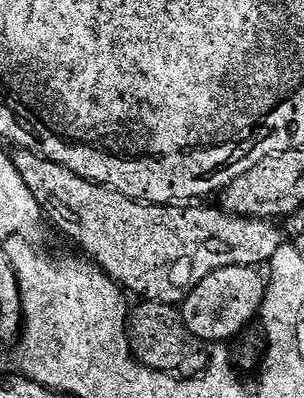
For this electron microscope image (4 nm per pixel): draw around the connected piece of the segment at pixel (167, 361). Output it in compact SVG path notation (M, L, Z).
M140 300L139 306L129 313L131 352L145 367L169 373L176 377L197 377L209 367L209 349L183 322L183 314L174 305L163 305L160 301Z

